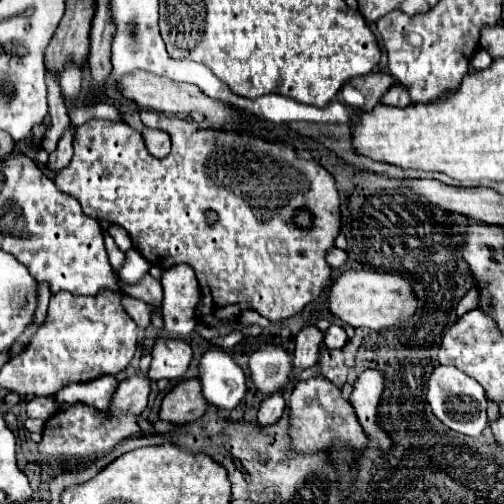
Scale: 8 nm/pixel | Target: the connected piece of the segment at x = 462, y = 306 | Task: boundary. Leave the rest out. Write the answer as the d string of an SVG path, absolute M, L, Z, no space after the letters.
M473 286L473 288L459 300L459 304L457 304L457 308L455 308L457 318L461 318L463 314L467 314L467 312L471 312L471 310L475 310L475 308L479 308L479 286Z

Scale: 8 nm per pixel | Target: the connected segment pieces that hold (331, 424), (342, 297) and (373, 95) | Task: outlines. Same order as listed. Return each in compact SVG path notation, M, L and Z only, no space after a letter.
M317 374L305 382L299 382L297 388L289 396L291 404L291 438L293 438L293 452L311 454L321 450L323 446L331 446L335 442L347 442L353 446L355 456L359 458L363 454L363 448L367 444L367 436L357 422L353 406L343 400L341 390L333 386L323 374Z
M347 270L331 282L327 290L327 310L353 328L383 330L397 324L397 320L409 320L417 312L417 298L409 282L397 274Z
M369 72L369 74L365 74L365 77L353 78L349 83L357 87L360 86L360 81L361 88L359 88L359 90L361 90L361 94L365 94L365 98L367 98L365 110L375 108L375 106L381 102L383 94L393 86L393 76L389 76L389 74L385 74L385 72Z

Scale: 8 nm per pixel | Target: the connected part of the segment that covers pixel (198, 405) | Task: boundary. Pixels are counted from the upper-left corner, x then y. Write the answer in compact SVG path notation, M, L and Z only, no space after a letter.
M199 378L179 382L161 404L161 420L167 422L191 422L201 418L209 408L209 402L201 394Z

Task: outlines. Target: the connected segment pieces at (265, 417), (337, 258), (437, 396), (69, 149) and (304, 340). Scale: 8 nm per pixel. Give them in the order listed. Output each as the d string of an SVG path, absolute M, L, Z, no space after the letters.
M275 392L271 396L267 396L259 408L259 424L271 424L277 422L277 418L281 418L285 410L285 396L283 392Z
M331 248L329 250L329 254L325 256L325 260L327 260L327 264L331 266L331 268L339 268L341 264L345 264L347 262L347 252L345 250L339 250L339 248Z
M437 366L429 378L427 384L427 402L431 404L433 414L451 430L467 436L481 436L481 432L487 428L487 398L479 386L477 380L469 378L461 370L453 366Z
M73 128L65 132L65 136L61 138L57 150L49 156L49 162L45 166L53 172L59 172L71 162L71 156L73 156Z
M307 326L299 332L295 338L295 352L293 352L293 368L295 370L305 370L315 366L315 360L319 356L319 346L321 346L323 332L319 332L313 326Z

